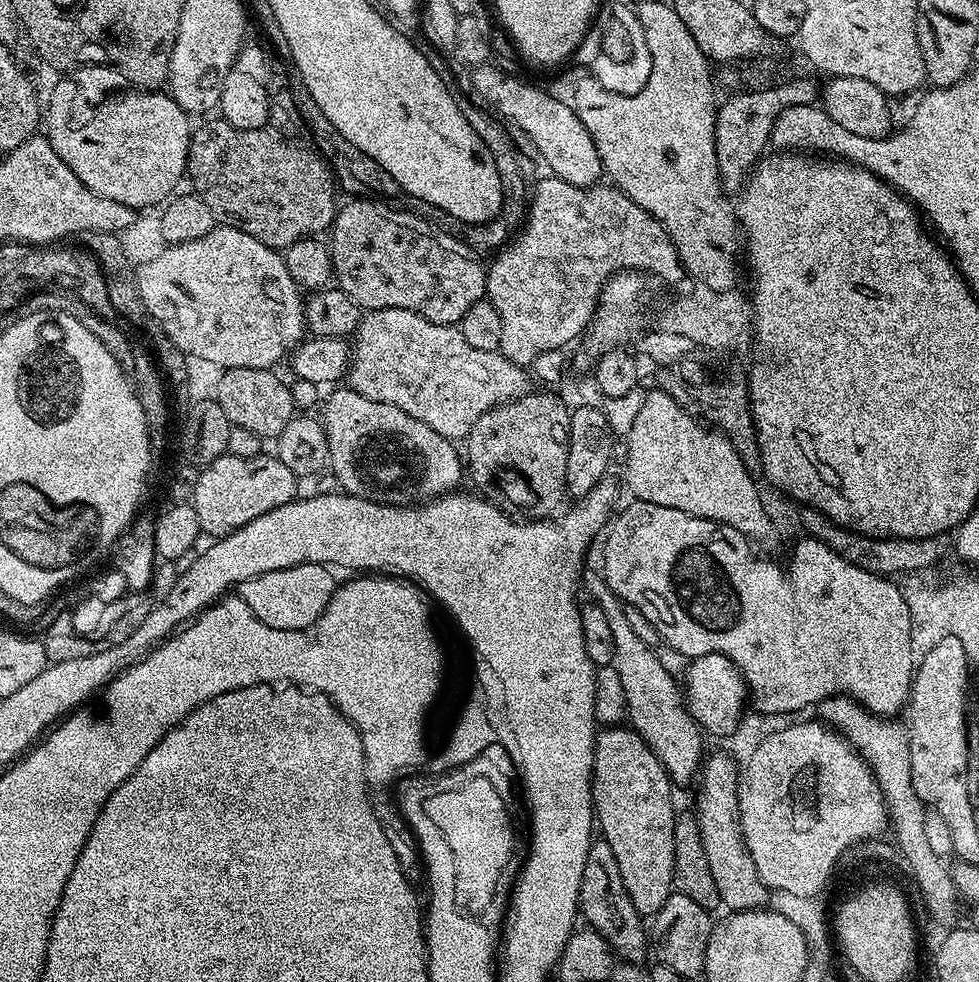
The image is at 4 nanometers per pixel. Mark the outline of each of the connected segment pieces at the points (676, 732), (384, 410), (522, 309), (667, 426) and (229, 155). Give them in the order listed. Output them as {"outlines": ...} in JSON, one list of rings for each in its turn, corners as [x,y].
{"outlines":[[[[592,566],[585,567],[582,588],[585,593],[588,591],[587,599],[599,606],[602,614],[606,614],[606,622],[610,622],[610,635],[614,637],[614,658],[610,666],[615,670],[624,691],[627,723],[633,732],[647,742],[675,785],[686,784],[691,779],[693,781],[702,766],[705,737],[699,725],[688,715],[686,696],[681,685],[680,688],[676,685],[679,684],[677,677],[668,674],[665,667],[654,658],[653,651],[634,634],[624,601],[616,597],[614,590],[610,590],[597,569],[595,572]]],[[[336,386],[329,392],[332,393],[324,400],[324,416],[322,415],[328,443],[328,464],[335,483],[345,493],[357,496],[360,492],[360,484],[352,480],[352,472],[356,472],[356,468],[352,468],[352,452],[356,452],[356,444],[360,444],[364,436],[372,436],[372,432],[384,432],[384,428],[388,428],[388,432],[400,432],[400,436],[404,436],[404,440],[408,440],[408,444],[412,444],[412,448],[416,448],[420,456],[424,456],[424,468],[428,468],[428,488],[445,488],[447,492],[451,492],[461,487],[462,458],[456,454],[457,445],[438,434],[438,430],[430,430],[426,422],[410,418],[410,414],[406,414],[406,410],[398,410],[398,406],[374,402],[374,398],[366,398],[353,388]]],[[[551,174],[545,177],[531,189],[522,227],[514,239],[495,253],[485,273],[487,299],[498,310],[502,321],[500,352],[521,366],[532,366],[540,354],[555,348],[564,350],[571,340],[579,341],[596,312],[602,287],[618,274],[619,268],[650,268],[672,280],[679,276],[671,244],[656,227],[655,218],[619,188],[604,182],[583,188]]],[[[671,391],[645,394],[628,432],[628,488],[635,499],[649,500],[658,506],[682,510],[688,516],[701,516],[703,520],[716,520],[719,524],[734,526],[734,530],[748,537],[749,541],[756,542],[759,536],[768,536],[770,529],[756,499],[756,492],[749,484],[751,473],[720,437],[702,431],[696,417],[678,406]]],[[[215,119],[193,127],[186,176],[196,187],[195,195],[210,206],[221,225],[242,230],[277,250],[320,234],[323,228],[331,229],[338,207],[337,189],[319,152],[307,152],[268,132],[267,127],[242,130]]]]}

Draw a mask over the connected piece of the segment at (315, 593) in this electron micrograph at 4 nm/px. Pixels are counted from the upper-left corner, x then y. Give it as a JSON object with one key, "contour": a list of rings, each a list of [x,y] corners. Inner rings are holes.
{"contour":[[[299,564],[282,570],[270,570],[266,574],[258,574],[238,586],[238,595],[258,614],[258,618],[267,624],[277,626],[303,626],[313,624],[328,609],[330,598],[336,593],[338,580],[332,577],[333,569],[323,564]]]}

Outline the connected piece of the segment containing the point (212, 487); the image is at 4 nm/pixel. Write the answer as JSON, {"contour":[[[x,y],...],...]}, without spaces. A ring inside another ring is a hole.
{"contour":[[[225,454],[200,469],[190,503],[198,514],[201,533],[208,538],[219,538],[254,522],[254,518],[262,518],[262,514],[270,514],[270,510],[278,510],[278,506],[293,503],[297,499],[296,482],[297,476],[290,466],[274,454],[254,458]]]}

